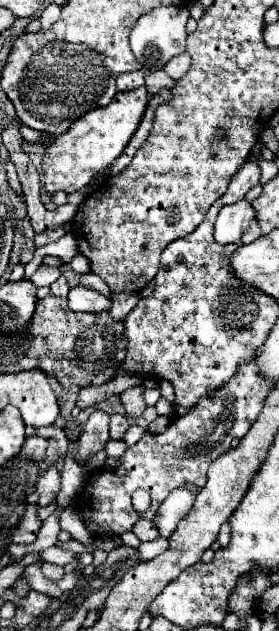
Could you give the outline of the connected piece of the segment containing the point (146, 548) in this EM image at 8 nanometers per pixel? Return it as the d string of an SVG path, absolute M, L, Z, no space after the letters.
M157 538L157 540L153 540L153 542L143 542L143 544L137 548L137 554L139 554L139 560L151 560L151 558L155 558L157 554L161 554L165 548L167 548L167 540Z

